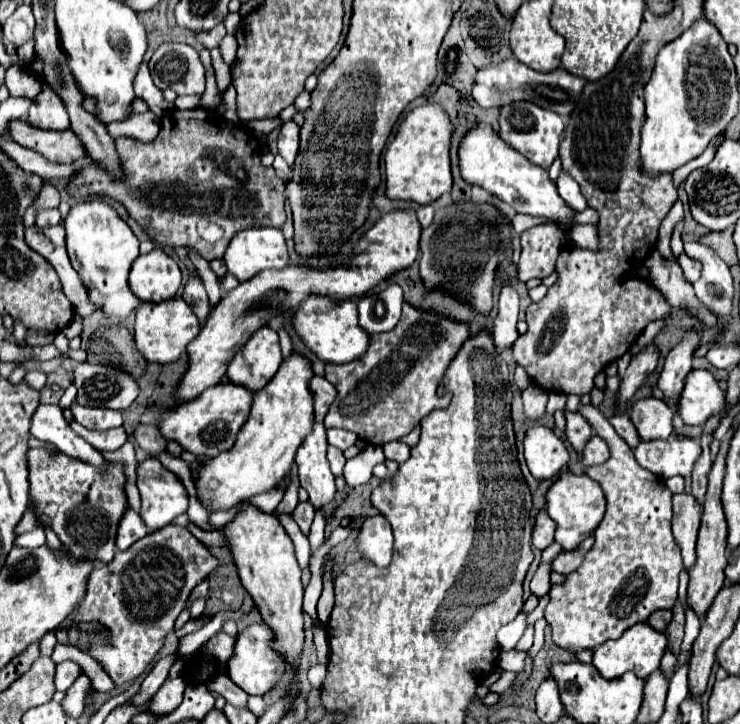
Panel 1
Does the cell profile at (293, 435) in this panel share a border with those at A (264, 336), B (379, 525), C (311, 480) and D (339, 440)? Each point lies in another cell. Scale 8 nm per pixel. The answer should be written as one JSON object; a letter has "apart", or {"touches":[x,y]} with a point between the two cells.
{"A":{"touches":[271,378]},"B":"apart","C":{"touches":[303,441]},"D":"apart"}

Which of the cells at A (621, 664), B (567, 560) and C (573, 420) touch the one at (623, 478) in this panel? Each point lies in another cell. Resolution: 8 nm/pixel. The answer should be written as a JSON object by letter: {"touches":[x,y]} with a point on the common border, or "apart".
{"A":{"touches":[621,635]},"B":{"touches":[583,557]},"C":{"touches":[586,420]}}

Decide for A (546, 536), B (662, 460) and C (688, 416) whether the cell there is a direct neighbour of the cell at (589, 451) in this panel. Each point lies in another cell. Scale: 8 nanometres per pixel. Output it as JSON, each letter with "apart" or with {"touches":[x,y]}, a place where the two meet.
{"A":"apart","B":"apart","C":"apart"}

